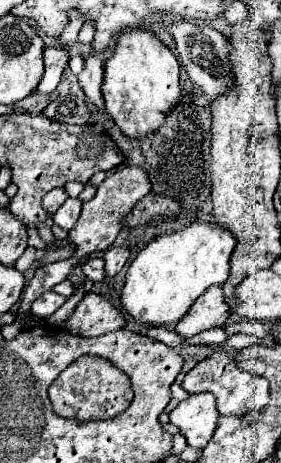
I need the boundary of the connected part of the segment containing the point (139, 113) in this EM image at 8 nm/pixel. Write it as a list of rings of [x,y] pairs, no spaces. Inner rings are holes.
[[[128,31],[118,39],[114,55],[106,61],[102,95],[108,115],[130,139],[142,139],[162,127],[166,115],[180,99],[180,65],[170,49],[150,31]]]

